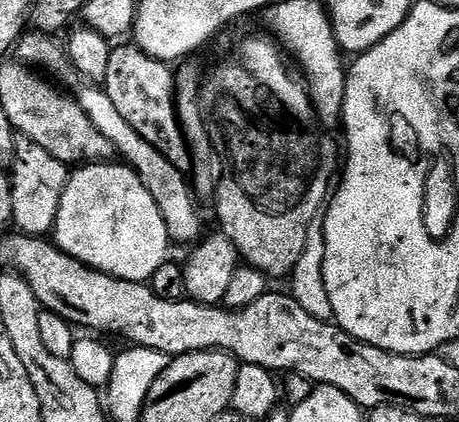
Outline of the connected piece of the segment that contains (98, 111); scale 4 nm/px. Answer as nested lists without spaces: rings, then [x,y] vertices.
[[[87,83],[84,86],[84,89],[77,93],[80,107],[88,113],[105,137],[115,145],[116,154],[134,169],[141,183],[145,183],[149,195],[153,195],[153,203],[157,203],[165,219],[172,242],[176,246],[187,244],[190,246],[198,242],[204,236],[205,228],[203,229],[203,221],[199,218],[199,209],[195,206],[197,198],[189,184],[188,174],[182,169],[173,167],[173,163],[169,163],[169,159],[165,159],[165,155],[161,155],[161,151],[157,151],[153,143],[147,143],[141,135],[137,135],[137,131],[133,131],[133,127],[129,127],[129,123],[125,123],[124,116],[113,105],[113,99],[107,94],[106,88],[95,83]]]

